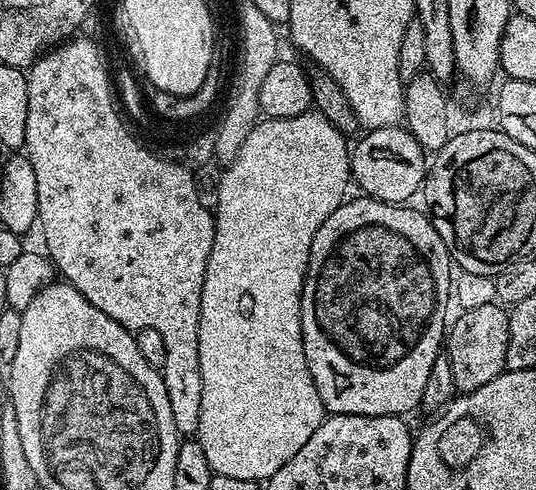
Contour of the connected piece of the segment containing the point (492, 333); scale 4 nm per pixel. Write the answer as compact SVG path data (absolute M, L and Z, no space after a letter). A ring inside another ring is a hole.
M495 302L490 305L478 305L478 309L461 310L459 314L456 324L454 324L454 319L450 330L447 332L446 353L450 357L450 367L454 369L454 385L457 392L467 393L482 389L482 385L490 385L490 381L494 381L494 377L498 377L506 370L504 358L510 337L509 312L499 302Z

